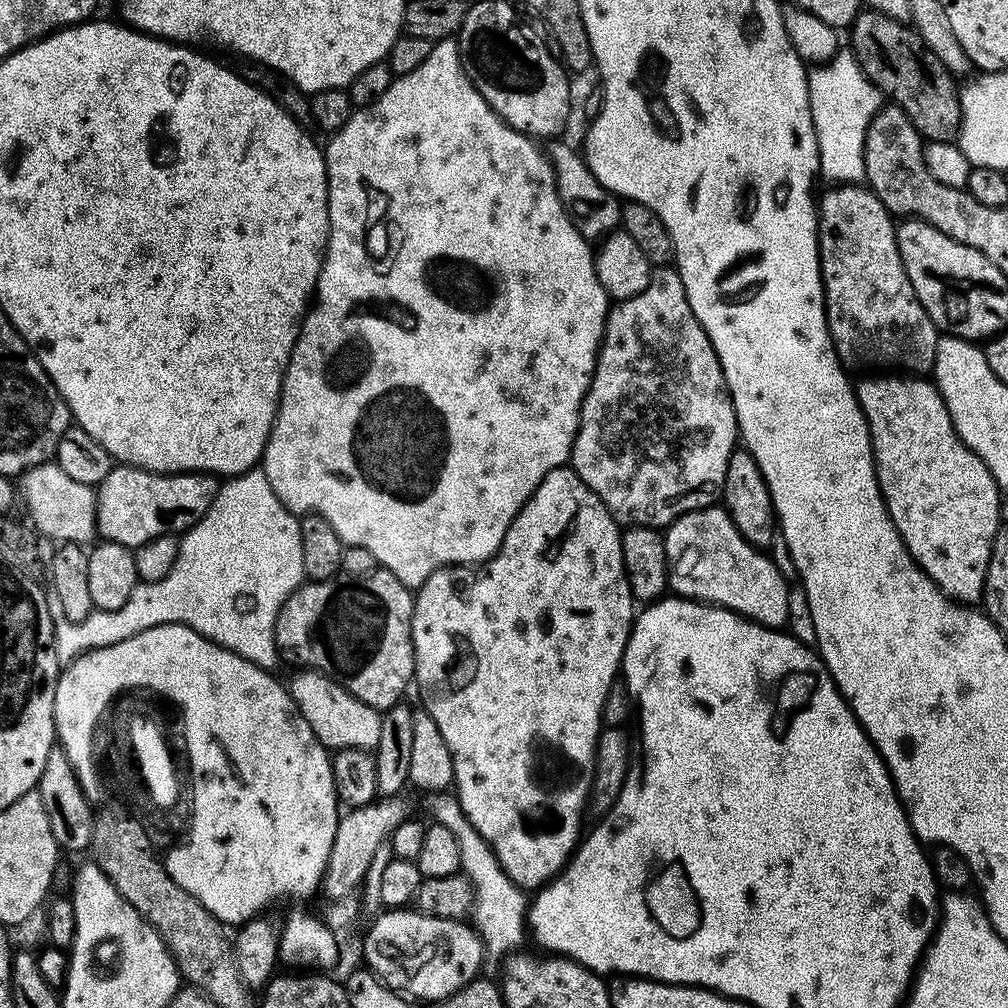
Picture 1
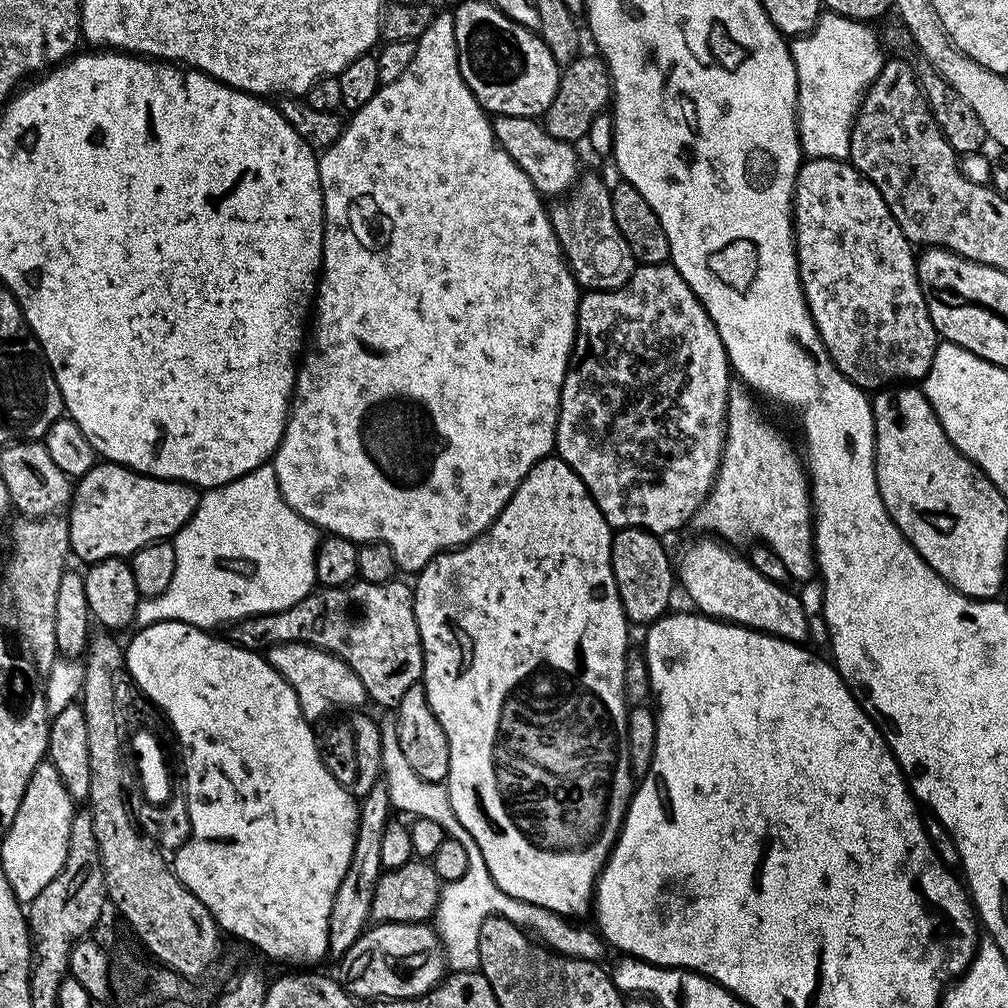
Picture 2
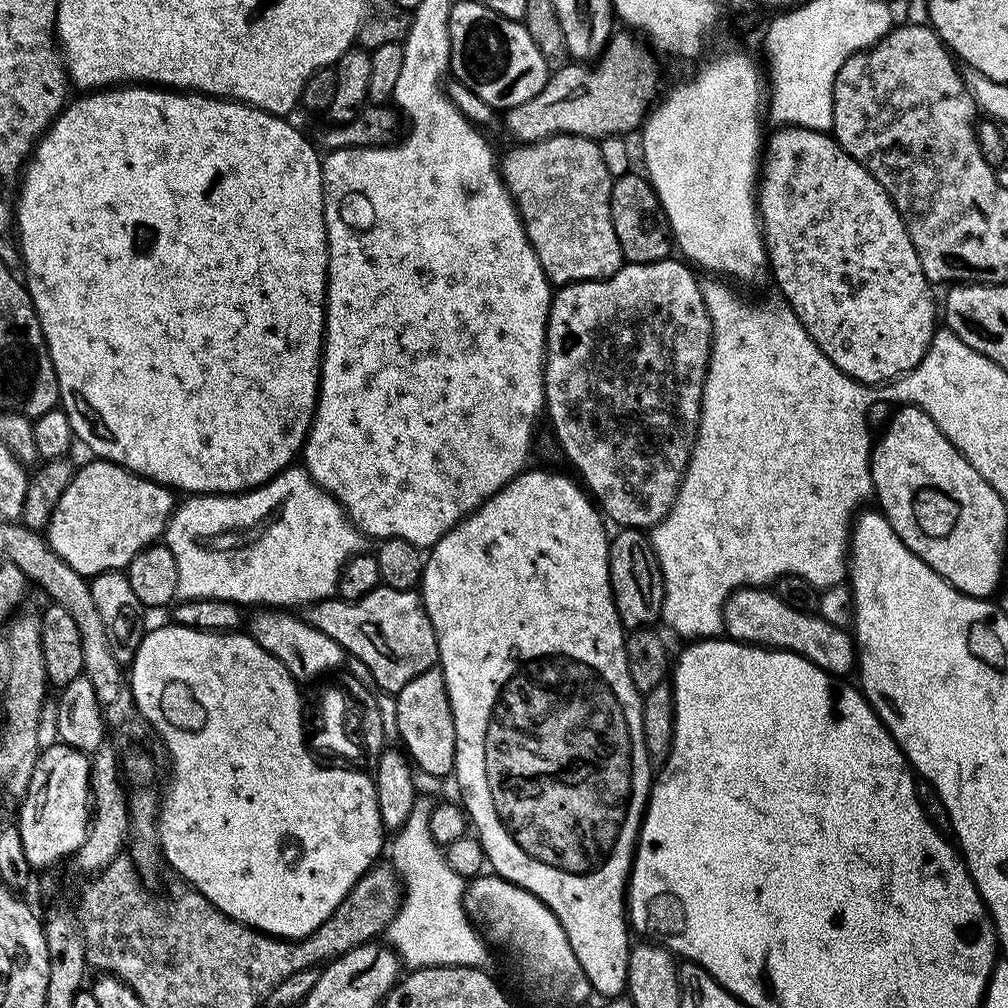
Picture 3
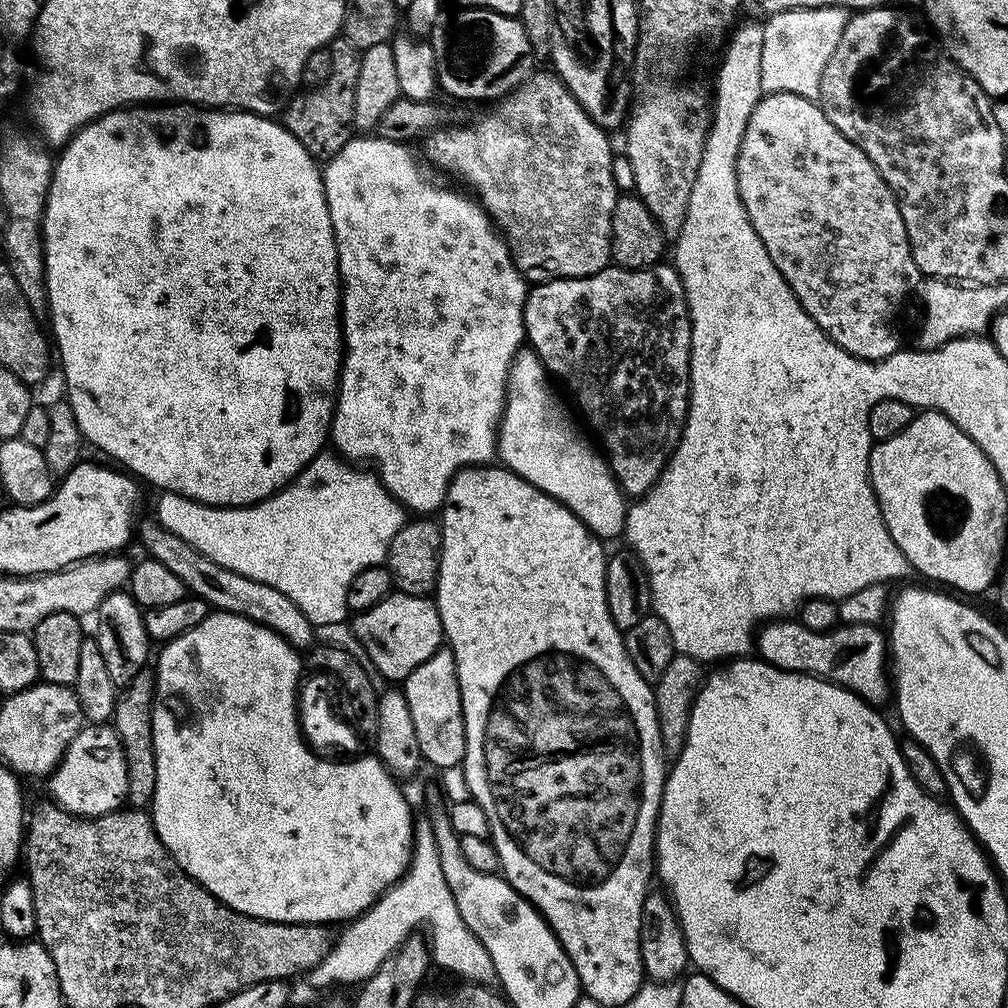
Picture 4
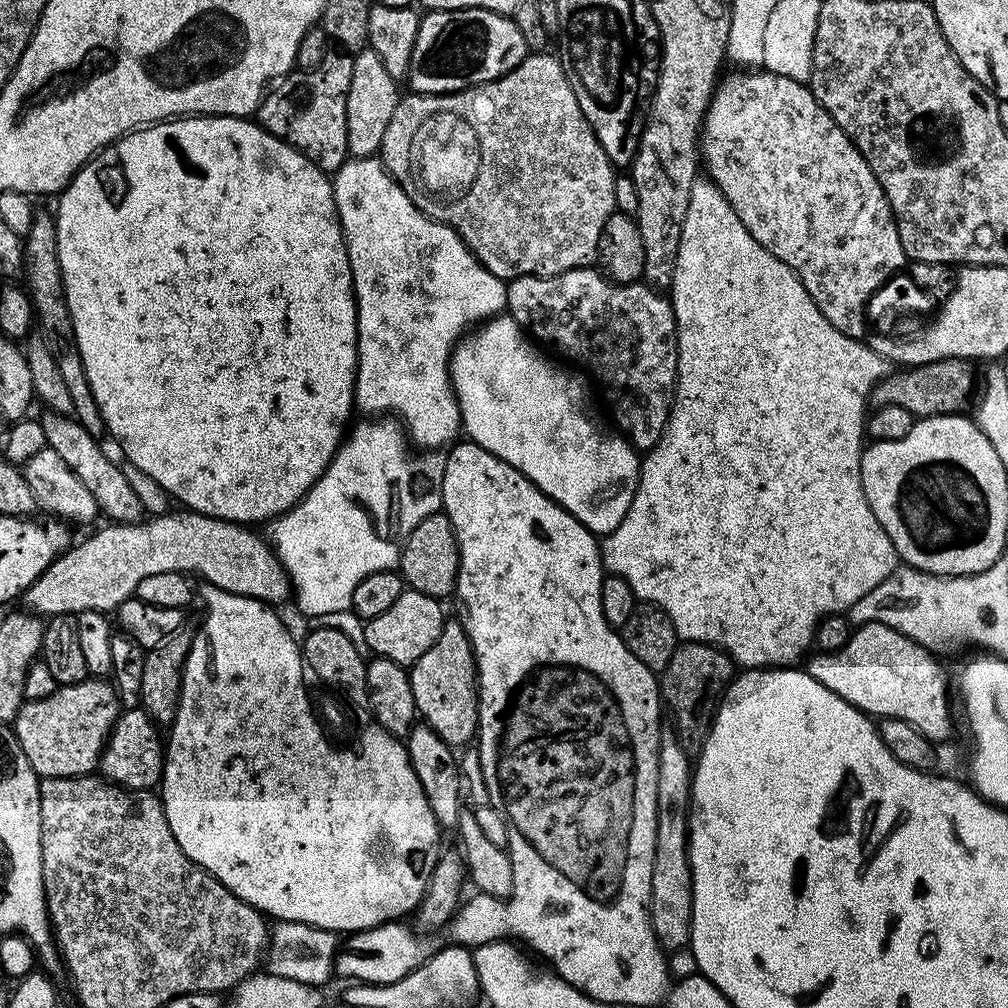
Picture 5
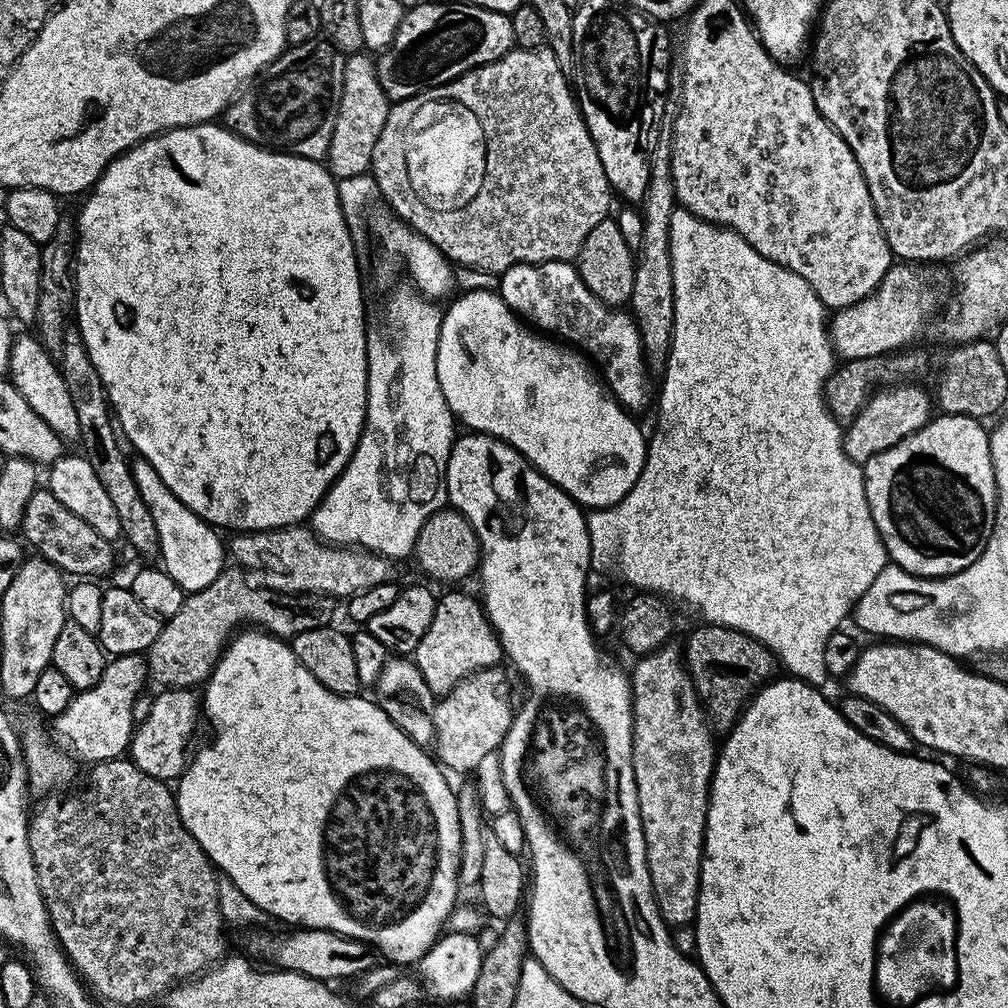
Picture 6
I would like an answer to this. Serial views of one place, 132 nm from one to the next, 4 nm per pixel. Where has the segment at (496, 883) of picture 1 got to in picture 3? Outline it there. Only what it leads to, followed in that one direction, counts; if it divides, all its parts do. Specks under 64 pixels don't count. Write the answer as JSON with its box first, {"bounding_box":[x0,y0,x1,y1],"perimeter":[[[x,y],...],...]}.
{"bounding_box":[386,812,489,970],"perimeter":[[[413,812],[404,827],[393,836],[396,837],[390,840],[390,864],[402,877],[404,900],[386,933],[392,951],[412,970],[442,966],[481,967],[489,949],[464,909],[465,877],[450,870],[444,849],[434,842],[428,812]]]}

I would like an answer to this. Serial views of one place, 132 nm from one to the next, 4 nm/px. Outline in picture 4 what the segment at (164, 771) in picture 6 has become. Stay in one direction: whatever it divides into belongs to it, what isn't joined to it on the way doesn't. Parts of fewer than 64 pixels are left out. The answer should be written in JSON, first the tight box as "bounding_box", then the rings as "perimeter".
{"bounding_box":[48,723,128,818],"perimeter":[[[106,723],[81,728],[48,782],[54,803],[74,816],[91,818],[117,811],[128,797],[128,759],[115,727]]]}

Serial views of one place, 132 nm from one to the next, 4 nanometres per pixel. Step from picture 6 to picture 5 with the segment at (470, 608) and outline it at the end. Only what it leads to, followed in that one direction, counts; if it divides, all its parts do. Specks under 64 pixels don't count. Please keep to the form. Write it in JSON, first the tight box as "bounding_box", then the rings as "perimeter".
{"bounding_box":[408,618,480,746],"perimeter":[[[452,618],[445,623],[442,634],[438,634],[438,642],[418,658],[410,666],[408,673],[410,678],[410,690],[414,690],[414,702],[419,719],[438,734],[446,743],[453,746],[459,744],[473,743],[474,737],[478,732],[480,722],[480,710],[478,707],[478,693],[476,691],[476,656],[472,653],[472,643],[468,640],[468,635],[459,619]]]}

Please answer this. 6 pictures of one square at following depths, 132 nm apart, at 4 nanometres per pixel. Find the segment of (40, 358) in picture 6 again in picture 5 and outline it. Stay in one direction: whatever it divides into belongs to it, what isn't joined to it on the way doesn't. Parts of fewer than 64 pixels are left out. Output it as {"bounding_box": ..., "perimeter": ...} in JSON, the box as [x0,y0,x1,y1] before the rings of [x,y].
{"bounding_box":[39,411,145,524],"perimeter":[[[45,411],[39,417],[42,430],[46,430],[46,442],[48,447],[78,474],[78,479],[82,481],[82,486],[94,494],[94,502],[101,513],[108,515],[109,521],[118,524],[139,524],[145,519],[144,504],[140,501],[140,496],[136,493],[134,485],[128,481],[128,476],[100,449],[101,441],[95,436],[91,436],[80,421],[72,416],[57,416],[56,413]]]}

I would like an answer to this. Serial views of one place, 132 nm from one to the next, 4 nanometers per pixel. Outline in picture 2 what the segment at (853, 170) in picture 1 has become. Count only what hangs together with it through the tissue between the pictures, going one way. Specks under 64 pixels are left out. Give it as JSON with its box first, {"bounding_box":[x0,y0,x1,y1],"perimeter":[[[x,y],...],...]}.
{"bounding_box":[791,11,886,160],"perimeter":[[[825,11],[809,32],[791,41],[798,78],[796,125],[801,153],[809,160],[848,160],[852,124],[860,110],[860,101],[884,69],[886,59],[872,28],[875,27],[871,23]]]}

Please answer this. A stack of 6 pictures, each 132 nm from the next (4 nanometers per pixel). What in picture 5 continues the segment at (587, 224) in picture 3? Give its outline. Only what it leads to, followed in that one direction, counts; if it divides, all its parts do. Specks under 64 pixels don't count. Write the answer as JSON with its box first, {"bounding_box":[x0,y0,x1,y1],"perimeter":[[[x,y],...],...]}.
{"bounding_box":[378,51,617,282],"perimeter":[[[547,51],[533,52],[525,60],[518,62],[518,66],[514,66],[514,70],[510,70],[505,76],[500,76],[496,80],[479,84],[473,88],[464,88],[460,92],[449,92],[443,96],[429,96],[427,94],[405,95],[398,102],[394,115],[390,117],[390,122],[386,125],[386,134],[382,137],[382,146],[378,153],[379,159],[383,160],[385,168],[394,179],[406,178],[408,144],[410,144],[412,134],[414,134],[414,130],[418,128],[418,124],[420,124],[420,120],[424,116],[428,116],[430,112],[442,108],[442,110],[452,110],[452,112],[462,114],[468,122],[472,122],[476,126],[480,142],[482,142],[482,152],[484,152],[482,172],[480,172],[480,178],[478,178],[478,182],[474,186],[472,196],[468,196],[464,200],[462,208],[450,208],[448,214],[454,220],[451,220],[448,224],[459,234],[462,242],[466,242],[466,246],[476,255],[478,262],[482,262],[482,266],[486,266],[486,270],[490,270],[490,274],[494,274],[499,280],[505,282],[516,280],[519,276],[557,276],[575,268],[589,267],[597,259],[596,251],[598,250],[598,242],[602,238],[602,226],[606,226],[606,218],[610,218],[612,213],[617,211],[616,199],[614,198],[614,182],[616,181],[617,173],[614,171],[614,165],[608,161],[608,156],[602,150],[602,146],[598,142],[590,122],[582,114],[582,106],[578,106],[578,98],[574,98],[574,90],[566,78],[564,68],[560,65],[559,59],[555,55],[548,55]]]}

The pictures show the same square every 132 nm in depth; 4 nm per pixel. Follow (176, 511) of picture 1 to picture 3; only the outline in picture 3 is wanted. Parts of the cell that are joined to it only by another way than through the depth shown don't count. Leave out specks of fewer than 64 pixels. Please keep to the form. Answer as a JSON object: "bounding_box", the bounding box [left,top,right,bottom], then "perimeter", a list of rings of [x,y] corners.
{"bounding_box":[46,458,178,578],"perimeter":[[[99,458],[89,459],[89,464],[84,464],[75,469],[70,486],[62,490],[62,498],[58,498],[58,506],[54,506],[54,514],[50,514],[46,529],[48,545],[78,574],[91,578],[100,572],[114,572],[127,569],[128,563],[134,554],[141,552],[150,544],[157,543],[163,537],[168,520],[178,503],[173,489],[147,480],[144,476],[123,468],[120,464],[111,464],[109,460]]]}

